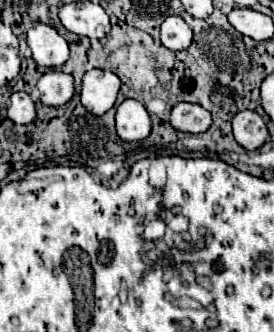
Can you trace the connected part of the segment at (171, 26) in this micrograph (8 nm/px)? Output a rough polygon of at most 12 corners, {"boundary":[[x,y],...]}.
{"boundary":[[168,16],[160,40],[170,50],[186,50],[192,30],[180,16]]}

